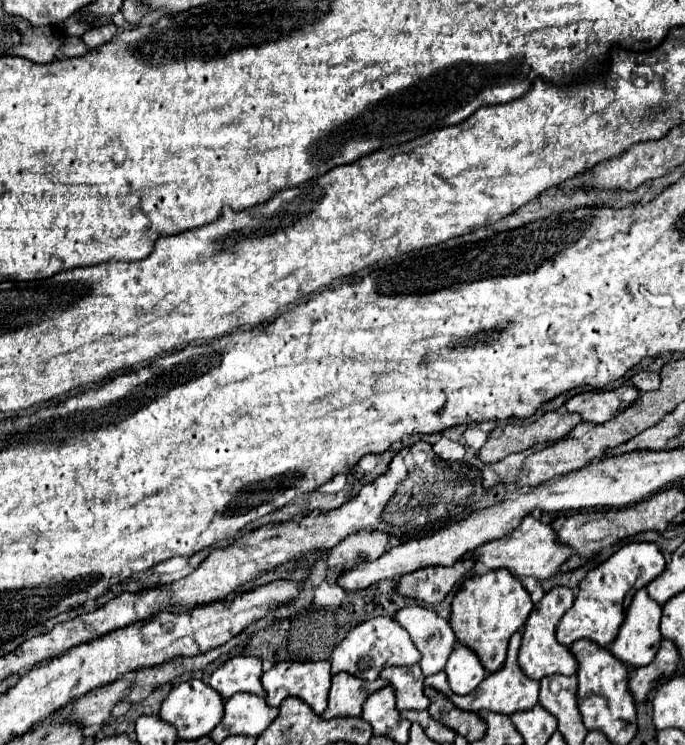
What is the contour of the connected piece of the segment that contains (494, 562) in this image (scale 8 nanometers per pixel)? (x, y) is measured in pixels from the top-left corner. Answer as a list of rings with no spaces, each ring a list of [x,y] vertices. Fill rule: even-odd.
[[[526,515],[516,529],[512,529],[508,535],[488,541],[480,545],[478,549],[478,561],[486,565],[486,569],[508,569],[518,577],[528,577],[534,575],[538,579],[548,579],[558,573],[560,565],[566,563],[576,551],[558,541],[556,531],[552,529],[550,523],[544,523],[536,519],[534,515]]]

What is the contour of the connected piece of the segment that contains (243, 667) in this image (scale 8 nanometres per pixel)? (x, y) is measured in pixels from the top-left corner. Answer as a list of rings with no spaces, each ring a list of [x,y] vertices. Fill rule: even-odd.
[[[240,655],[226,661],[222,667],[218,667],[210,677],[210,685],[224,699],[230,699],[234,693],[240,693],[240,691],[266,697],[260,677],[262,677],[262,661],[258,657]]]

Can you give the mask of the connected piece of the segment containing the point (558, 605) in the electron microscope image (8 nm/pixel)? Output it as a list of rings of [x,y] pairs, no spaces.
[[[554,587],[554,589],[550,589],[544,595],[544,599],[538,605],[534,605],[530,617],[526,619],[524,635],[522,635],[522,645],[520,645],[520,653],[518,653],[518,661],[520,661],[522,671],[530,679],[540,681],[542,677],[548,677],[548,675],[554,675],[554,673],[574,675],[578,671],[578,667],[576,667],[578,661],[572,655],[572,651],[556,641],[556,625],[562,619],[562,615],[572,607],[572,603],[574,603],[572,589],[568,589],[568,587]]]

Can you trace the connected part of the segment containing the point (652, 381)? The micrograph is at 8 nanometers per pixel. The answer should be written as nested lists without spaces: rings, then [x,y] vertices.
[[[640,371],[640,373],[636,373],[636,375],[632,375],[630,377],[630,381],[632,381],[632,385],[638,389],[638,391],[654,391],[654,389],[658,389],[658,385],[660,385],[660,377],[658,377],[658,373],[654,373],[654,371]]]

